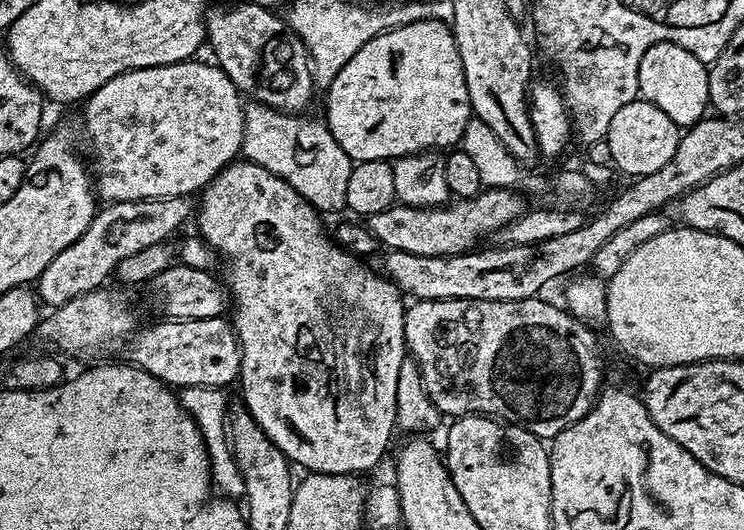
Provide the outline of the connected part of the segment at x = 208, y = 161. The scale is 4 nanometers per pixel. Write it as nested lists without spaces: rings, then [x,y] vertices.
[[[200,58],[153,68],[133,68],[131,72],[118,74],[118,78],[110,78],[106,86],[93,92],[82,104],[84,132],[92,147],[94,188],[99,199],[117,204],[199,193],[241,155],[245,105],[240,100],[241,93],[228,75],[215,63],[203,64]]]

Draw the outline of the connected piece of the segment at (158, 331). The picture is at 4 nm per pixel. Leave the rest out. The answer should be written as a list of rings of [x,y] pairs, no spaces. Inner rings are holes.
[[[224,316],[174,320],[160,318],[149,328],[141,327],[127,341],[127,363],[141,368],[176,390],[194,386],[227,389],[240,375],[240,343],[236,330]]]

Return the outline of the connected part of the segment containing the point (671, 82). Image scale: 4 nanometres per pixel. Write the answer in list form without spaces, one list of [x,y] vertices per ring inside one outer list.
[[[669,40],[658,42],[642,54],[642,62],[638,66],[639,95],[658,106],[658,110],[662,110],[662,114],[670,117],[681,129],[687,130],[705,119],[709,111],[708,71],[706,65],[690,54],[690,50]]]

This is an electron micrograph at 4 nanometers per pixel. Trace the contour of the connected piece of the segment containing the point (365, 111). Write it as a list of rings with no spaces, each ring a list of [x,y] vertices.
[[[416,18],[411,22],[404,23],[408,24],[402,25],[401,28],[392,28],[389,32],[381,31],[373,40],[366,42],[366,46],[362,46],[358,50],[358,54],[354,54],[354,58],[350,58],[350,62],[346,62],[346,66],[342,66],[342,70],[338,70],[338,74],[326,85],[328,97],[324,100],[322,116],[334,138],[334,142],[338,142],[338,146],[342,146],[342,150],[346,150],[349,161],[387,160],[391,162],[397,160],[400,156],[409,156],[415,152],[455,149],[461,143],[468,120],[473,117],[470,94],[466,90],[466,78],[464,77],[458,46],[456,45],[456,39],[452,36],[451,27],[445,21],[434,19]]]

